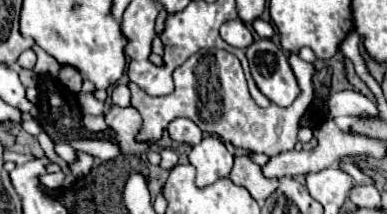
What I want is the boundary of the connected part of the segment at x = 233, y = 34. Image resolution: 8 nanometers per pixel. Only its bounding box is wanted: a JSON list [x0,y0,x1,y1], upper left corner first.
[221,19,253,49]

